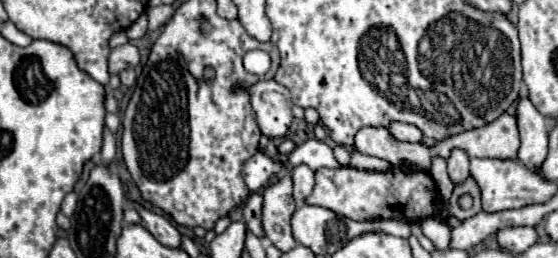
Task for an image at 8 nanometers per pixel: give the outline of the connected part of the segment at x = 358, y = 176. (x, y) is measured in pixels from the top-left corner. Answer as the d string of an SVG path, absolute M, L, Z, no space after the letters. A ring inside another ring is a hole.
M341 166L337 170L321 168L315 172L315 188L311 196L305 200L307 204L329 208L337 214L343 214L351 220L365 222L365 220L403 220L403 222L421 222L429 216L435 216L439 220L447 220L449 216L455 216L457 220L467 220L481 212L481 192L477 190L477 182L473 182L473 176L469 176L465 182L457 184L453 188L453 194L447 202L439 200L439 190L435 186L435 180L425 170L413 170L411 166L391 166L387 172L373 172L373 170L357 170L351 166ZM461 194L473 196L473 206L469 210L459 208L457 198Z

